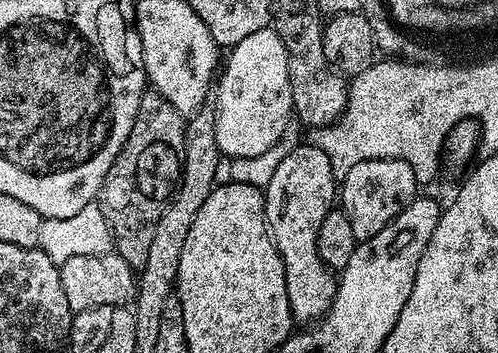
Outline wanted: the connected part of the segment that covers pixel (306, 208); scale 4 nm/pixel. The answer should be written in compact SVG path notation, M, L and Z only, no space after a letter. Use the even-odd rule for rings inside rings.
M300 144L295 147L280 161L275 176L272 176L271 182L264 187L263 193L265 196L265 223L269 225L269 235L272 236L279 256L283 260L287 280L287 300L291 304L294 323L316 324L329 313L339 285L334 271L325 266L323 260L319 260L319 248L317 247L319 224L323 224L323 216L327 216L327 212L334 209L335 199L339 194L339 182L333 176L331 160L327 160L327 152L320 150L316 144L309 144L309 146Z

